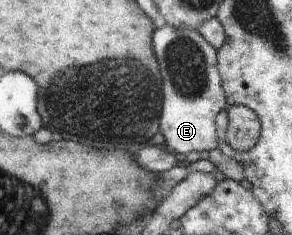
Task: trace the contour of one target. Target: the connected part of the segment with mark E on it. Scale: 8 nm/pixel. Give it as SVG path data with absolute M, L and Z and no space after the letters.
M163 23L156 27L151 42L163 85L163 110L159 117L159 132L164 137L164 145L172 153L183 155L216 149L219 139L215 121L217 115L228 106L217 68L217 50L196 29L178 29Z

